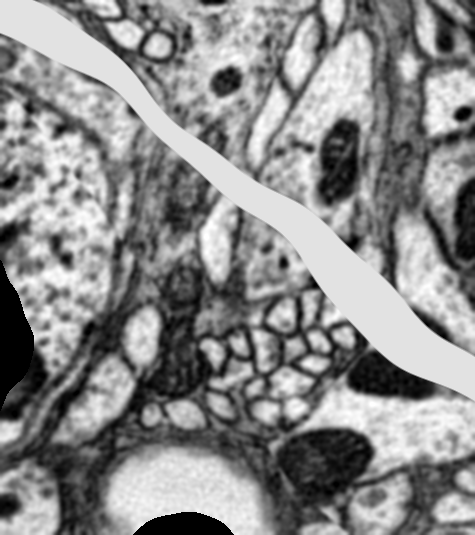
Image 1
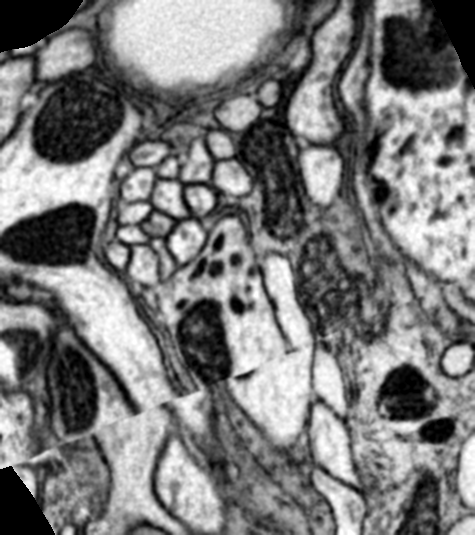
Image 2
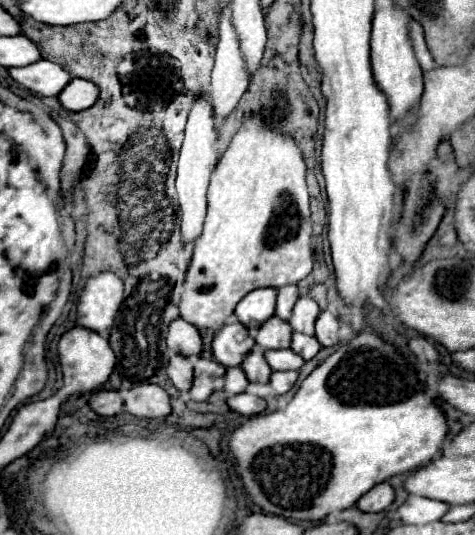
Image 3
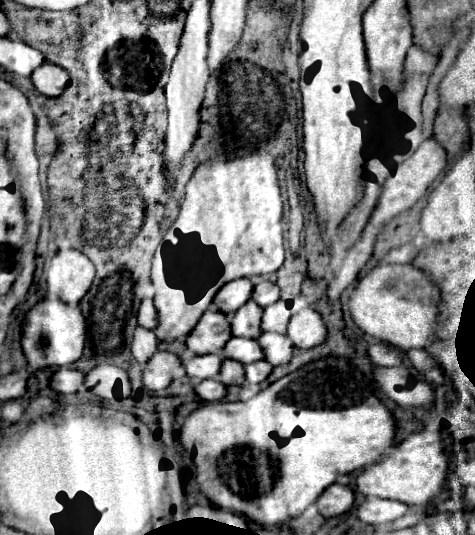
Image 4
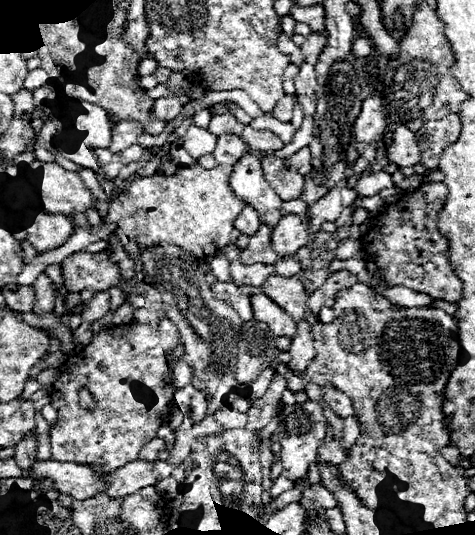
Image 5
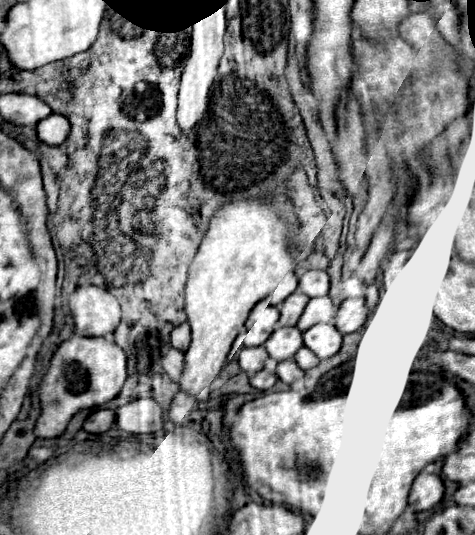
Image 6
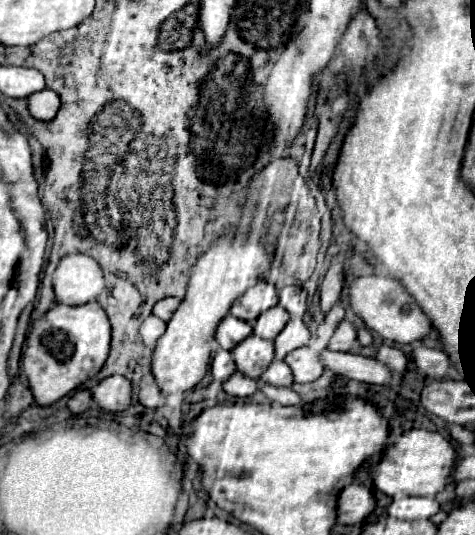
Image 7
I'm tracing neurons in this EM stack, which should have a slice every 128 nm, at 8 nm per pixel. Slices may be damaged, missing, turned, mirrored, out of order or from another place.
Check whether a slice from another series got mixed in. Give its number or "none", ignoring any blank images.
5

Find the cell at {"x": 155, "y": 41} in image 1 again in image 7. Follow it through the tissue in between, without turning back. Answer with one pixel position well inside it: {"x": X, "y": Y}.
{"x": 43, "y": 105}

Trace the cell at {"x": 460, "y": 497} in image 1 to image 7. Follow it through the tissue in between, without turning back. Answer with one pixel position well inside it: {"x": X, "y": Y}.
{"x": 404, "y": 508}

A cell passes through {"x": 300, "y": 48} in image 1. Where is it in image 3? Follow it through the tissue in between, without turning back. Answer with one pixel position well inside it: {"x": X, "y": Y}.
{"x": 249, "y": 19}

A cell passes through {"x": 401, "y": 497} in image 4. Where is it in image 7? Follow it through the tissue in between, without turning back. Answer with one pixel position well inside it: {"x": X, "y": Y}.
{"x": 417, "y": 465}

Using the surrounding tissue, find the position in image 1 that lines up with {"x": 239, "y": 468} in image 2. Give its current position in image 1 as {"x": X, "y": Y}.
{"x": 391, "y": 61}

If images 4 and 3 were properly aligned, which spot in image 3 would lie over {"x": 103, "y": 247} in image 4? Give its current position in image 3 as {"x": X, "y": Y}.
{"x": 126, "y": 263}

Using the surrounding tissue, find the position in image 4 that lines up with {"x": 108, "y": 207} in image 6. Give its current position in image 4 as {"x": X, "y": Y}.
{"x": 90, "y": 167}

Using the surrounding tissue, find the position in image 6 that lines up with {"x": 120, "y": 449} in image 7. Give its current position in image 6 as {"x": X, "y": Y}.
{"x": 133, "y": 469}

